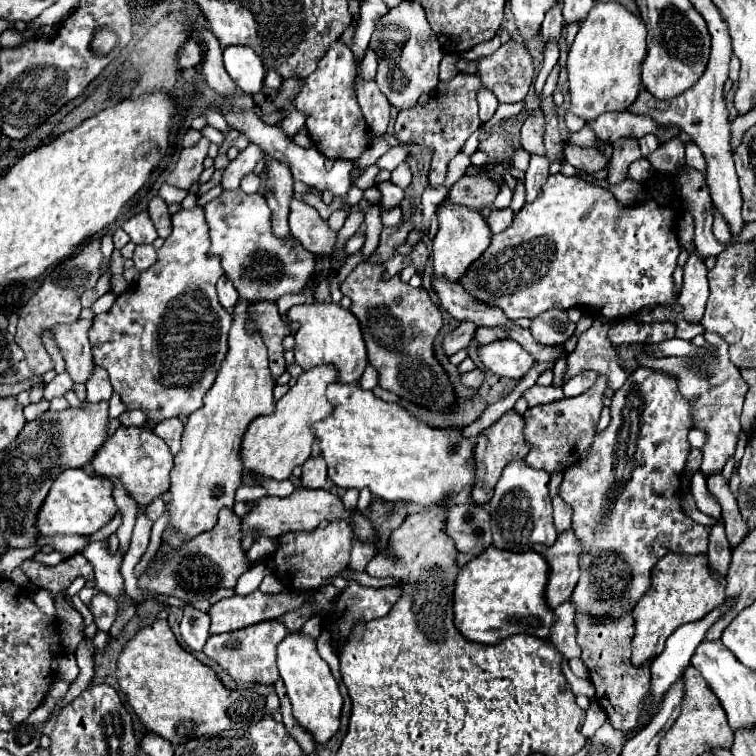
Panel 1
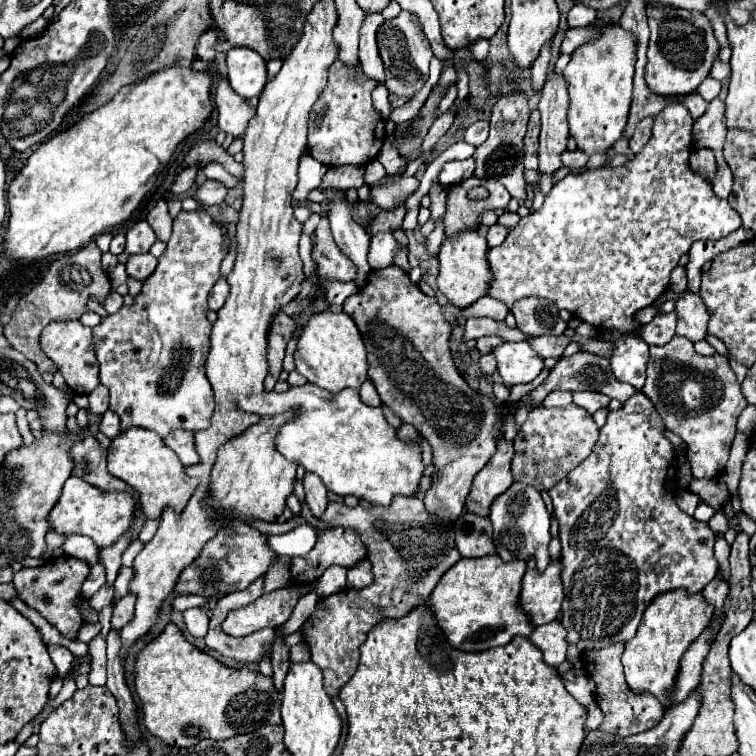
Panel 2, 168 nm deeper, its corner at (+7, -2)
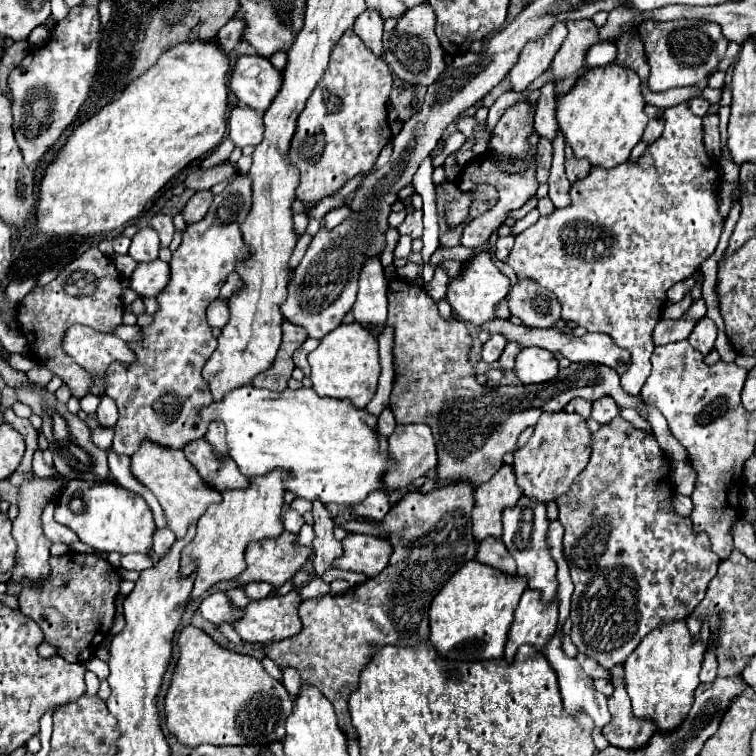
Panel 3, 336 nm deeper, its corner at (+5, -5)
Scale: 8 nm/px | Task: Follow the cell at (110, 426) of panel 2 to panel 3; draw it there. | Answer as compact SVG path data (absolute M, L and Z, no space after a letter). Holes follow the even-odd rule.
M99 426L97 430L93 430L91 440L93 440L93 444L95 444L97 448L101 448L101 450L109 450L109 448L111 448L111 442L113 442L113 430L111 430L111 428L103 428L103 426Z

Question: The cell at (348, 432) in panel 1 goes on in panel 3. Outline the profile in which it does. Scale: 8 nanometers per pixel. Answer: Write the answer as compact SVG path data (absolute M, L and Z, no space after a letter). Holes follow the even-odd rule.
M243 386L231 390L221 402L213 402L199 410L205 422L223 422L227 426L227 454L237 462L241 474L247 478L269 474L271 470L285 470L291 476L285 478L283 486L295 498L305 498L309 502L321 500L323 504L359 504L369 492L383 490L381 476L391 466L387 454L387 438L377 434L377 418L367 410L351 406L347 400L323 398L315 394L313 388L299 390L261 390L255 386Z

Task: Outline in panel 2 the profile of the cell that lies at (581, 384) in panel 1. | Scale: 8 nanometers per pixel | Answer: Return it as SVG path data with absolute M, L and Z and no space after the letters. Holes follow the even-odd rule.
M575 391L571 395L573 395L573 403L583 407L583 409L587 409L589 413L595 413L601 407L607 407L607 403L609 403L607 395L593 393L593 391Z

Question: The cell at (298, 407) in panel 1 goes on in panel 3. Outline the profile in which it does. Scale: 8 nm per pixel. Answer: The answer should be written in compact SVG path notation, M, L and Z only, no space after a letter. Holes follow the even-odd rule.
M273 470L263 478L251 478L251 486L247 490L227 490L223 494L223 502L213 504L197 522L197 536L195 540L183 550L187 558L181 562L181 576L195 574L195 586L187 602L203 596L209 588L213 588L221 580L237 578L247 562L245 562L245 548L249 542L277 538L283 532L283 524L279 520L283 508L283 472Z

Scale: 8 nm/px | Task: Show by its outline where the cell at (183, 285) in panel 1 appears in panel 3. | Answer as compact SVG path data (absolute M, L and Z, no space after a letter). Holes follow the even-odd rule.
M237 174L227 184L227 188L213 198L213 204L207 216L201 222L187 226L187 230L183 232L183 242L173 252L173 258L171 258L171 284L163 290L163 294L157 296L159 312L153 316L153 324L143 328L143 342L129 344L137 354L137 362L131 366L115 362L107 368L105 394L113 398L119 408L119 420L115 424L115 438L111 446L115 454L131 456L135 454L135 450L139 450L141 442L145 440L165 446L165 448L181 450L189 442L205 436L209 424L199 418L199 410L211 404L213 398L205 380L201 378L201 370L217 348L217 340L211 334L211 328L205 320L205 310L219 296L221 286L225 284L227 276L235 270L235 266L251 254L251 248L245 244L239 230L249 210L251 210L251 178L249 174Z

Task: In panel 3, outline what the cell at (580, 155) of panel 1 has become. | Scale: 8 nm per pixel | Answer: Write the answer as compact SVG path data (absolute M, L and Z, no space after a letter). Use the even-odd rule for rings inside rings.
M579 158L565 160L565 172L567 172L569 182L583 180L589 174L589 170L591 170L591 164L587 160L579 160Z

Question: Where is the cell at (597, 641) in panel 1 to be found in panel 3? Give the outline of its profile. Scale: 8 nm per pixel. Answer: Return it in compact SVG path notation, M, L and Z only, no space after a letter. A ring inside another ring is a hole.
M615 666L611 670L611 676L615 692L609 696L611 722L603 728L603 736L611 746L623 750L641 750L643 746L647 746L657 728L651 720L641 720L633 716L631 700L623 684L623 666Z

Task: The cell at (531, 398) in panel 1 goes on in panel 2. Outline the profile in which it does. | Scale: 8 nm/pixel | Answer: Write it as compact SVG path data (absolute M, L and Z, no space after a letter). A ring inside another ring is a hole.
M553 391L543 399L543 407L565 407L571 403L571 393L567 391Z

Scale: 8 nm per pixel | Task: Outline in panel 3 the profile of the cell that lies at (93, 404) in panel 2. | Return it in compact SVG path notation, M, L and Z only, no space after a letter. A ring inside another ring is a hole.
M101 396L101 404L97 408L97 418L101 426L109 426L113 428L117 422L117 406L109 396Z

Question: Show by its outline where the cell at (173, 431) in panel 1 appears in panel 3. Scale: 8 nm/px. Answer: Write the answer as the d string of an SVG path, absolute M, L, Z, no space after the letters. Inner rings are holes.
M195 440L183 448L187 460L199 470L201 478L215 490L241 490L249 486L249 478L239 474L239 468L231 458L217 458L213 446L207 440Z

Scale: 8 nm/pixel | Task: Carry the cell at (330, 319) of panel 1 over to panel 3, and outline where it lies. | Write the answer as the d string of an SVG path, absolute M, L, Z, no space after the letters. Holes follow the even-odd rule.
M341 324L331 334L327 334L319 348L309 354L311 380L317 394L327 398L351 400L355 408L365 408L377 392L377 382L381 374L379 364L379 344L377 336L361 324Z

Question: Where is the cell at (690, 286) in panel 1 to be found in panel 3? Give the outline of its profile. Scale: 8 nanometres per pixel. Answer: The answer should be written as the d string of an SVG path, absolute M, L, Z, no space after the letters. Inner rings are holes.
M703 318L697 322L695 330L691 332L691 336L687 340L695 350L699 350L703 356L707 356L715 346L715 338L717 338L715 322L711 318Z

